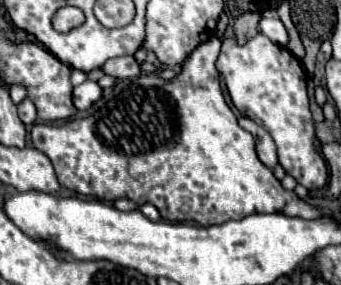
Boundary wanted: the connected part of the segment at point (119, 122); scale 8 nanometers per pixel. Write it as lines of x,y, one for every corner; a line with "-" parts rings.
213,36
189,54
175,80
163,80
153,74
139,76
95,116
69,120
65,124
35,124
31,130
33,146
51,160
63,188
93,196
107,204
113,204
117,198
135,200
139,206
153,204
161,218
171,222
193,220
201,226
211,226
227,220
241,220
255,212
285,212
285,216
299,216
305,220
321,218
323,214
317,208
303,202
295,192
285,190
271,168
257,158
253,136
237,124
233,110
223,98
219,72
215,68
219,50
221,40

